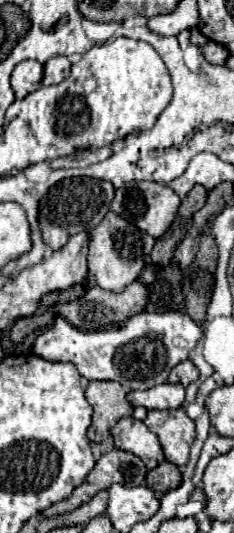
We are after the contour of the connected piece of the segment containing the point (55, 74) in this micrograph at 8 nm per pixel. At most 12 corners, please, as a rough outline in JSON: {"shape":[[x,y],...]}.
{"shape":[[52,57],[44,63],[42,85],[56,85],[68,77],[70,61]]}

